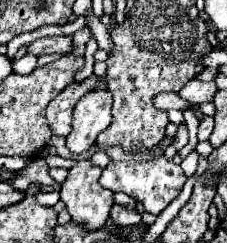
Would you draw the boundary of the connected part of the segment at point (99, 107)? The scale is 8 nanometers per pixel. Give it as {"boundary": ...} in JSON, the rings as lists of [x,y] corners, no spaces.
{"boundary":[[[99,87],[85,97],[73,109],[73,129],[67,135],[67,149],[71,153],[85,153],[95,143],[97,135],[111,123],[113,95]]]}

